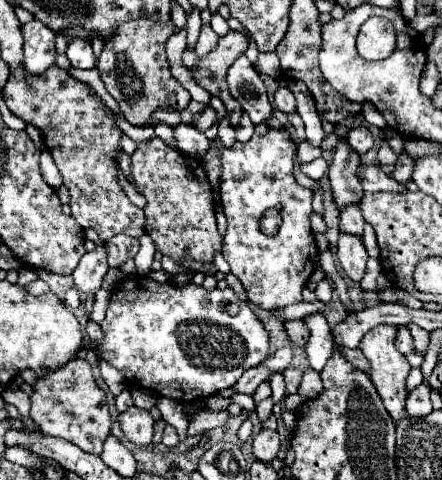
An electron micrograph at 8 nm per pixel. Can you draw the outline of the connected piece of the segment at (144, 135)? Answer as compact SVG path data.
M114 115L116 125L123 131L124 134L129 135L137 143L148 141L155 136L154 128L150 127L136 127L128 123L124 118Z

